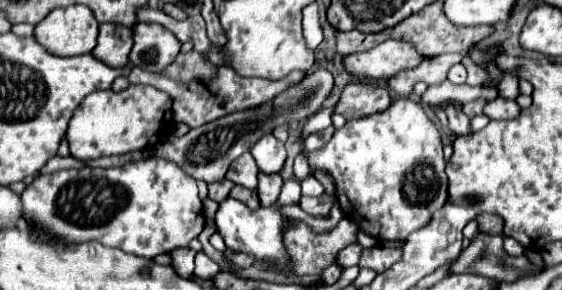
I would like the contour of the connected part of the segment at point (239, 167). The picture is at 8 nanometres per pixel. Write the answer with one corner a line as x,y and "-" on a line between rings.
250,152
236,158
226,174
228,180
232,180
234,184
240,184
240,186
246,186
246,188
256,188
256,184
258,184
256,176
258,176
258,166

